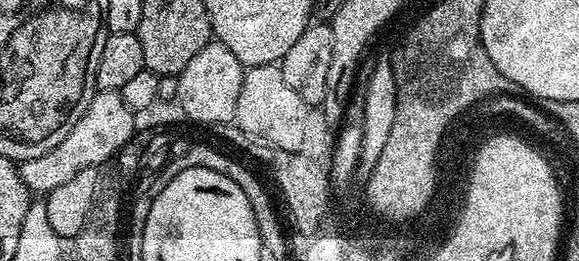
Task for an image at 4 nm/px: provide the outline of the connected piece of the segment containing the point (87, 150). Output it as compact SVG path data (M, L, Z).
M97 91L96 97L86 106L86 114L74 122L74 130L54 146L42 158L30 158L19 161L20 177L29 193L47 194L58 190L58 186L70 182L78 170L86 170L88 167L98 167L100 164L108 164L109 161L122 150L127 143L132 141L138 129L137 117L132 108L126 106L119 92Z

